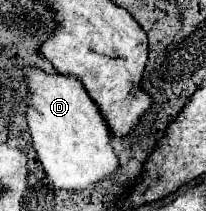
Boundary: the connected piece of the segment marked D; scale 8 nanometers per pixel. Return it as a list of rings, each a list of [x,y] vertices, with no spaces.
[[[27,68],[31,100],[27,108],[29,132],[37,156],[53,182],[61,190],[87,190],[111,178],[119,170],[119,158],[111,146],[111,130],[99,106],[89,98],[83,84],[71,76],[47,74]]]

